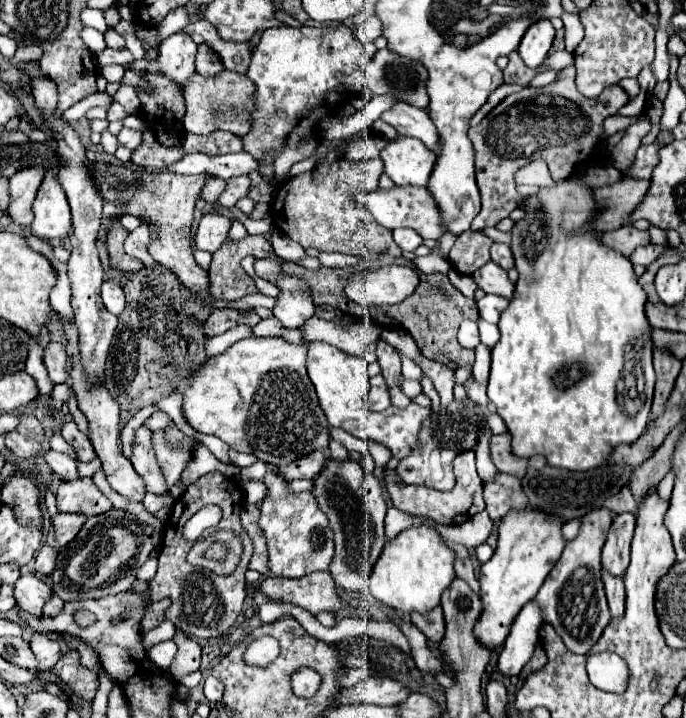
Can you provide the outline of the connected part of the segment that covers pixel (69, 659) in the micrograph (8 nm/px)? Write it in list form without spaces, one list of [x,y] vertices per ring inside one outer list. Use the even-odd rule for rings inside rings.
[[[66,652],[58,666],[54,666],[52,674],[58,674],[58,678],[72,688],[76,696],[80,696],[86,702],[92,702],[98,692],[98,676],[86,668],[80,666],[78,652]]]

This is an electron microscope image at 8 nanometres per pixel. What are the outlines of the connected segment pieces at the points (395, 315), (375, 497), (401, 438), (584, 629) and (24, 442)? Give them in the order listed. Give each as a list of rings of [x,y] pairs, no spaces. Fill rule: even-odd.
[[[418,272],[418,276],[420,276],[420,284],[416,288],[416,294],[412,294],[410,298],[406,298],[404,302],[400,302],[396,306],[390,306],[390,322],[394,326],[408,330],[414,336],[414,340],[418,342],[418,346],[426,358],[442,362],[450,370],[456,370],[464,364],[472,364],[474,350],[462,348],[456,340],[456,334],[458,334],[458,326],[464,318],[478,320],[476,302],[472,298],[462,296],[462,292],[450,284],[446,274],[438,274],[438,272],[430,274],[430,280],[428,280],[428,274]],[[436,286],[442,286],[444,290],[448,290],[448,298],[444,298],[444,294],[436,292]]]
[[[328,460],[326,468],[314,480],[314,490],[320,508],[326,512],[330,520],[330,528],[334,530],[336,554],[330,564],[330,574],[334,582],[346,592],[366,592],[366,578],[382,548],[386,544],[384,536],[384,518],[386,518],[386,502],[380,490],[380,482],[376,476],[366,476],[358,462],[334,462]]]
[[[310,342],[308,376],[316,388],[320,406],[330,426],[342,428],[362,440],[382,442],[392,450],[394,458],[398,460],[410,456],[412,450],[418,446],[418,432],[422,422],[430,416],[430,408],[422,408],[416,402],[410,402],[410,406],[402,410],[396,410],[396,406],[390,406],[384,412],[368,410],[366,398],[370,392],[370,378],[368,378],[368,366],[364,358],[350,356],[326,342]]]
[[[600,508],[584,516],[580,534],[566,544],[560,560],[554,564],[540,592],[534,598],[534,602],[542,610],[542,620],[558,632],[566,648],[574,654],[588,654],[610,622],[610,610],[604,594],[604,584],[600,578],[602,566],[598,566],[600,550],[606,542],[606,532],[610,524],[612,512],[606,508]]]
[[[20,414],[20,426],[6,434],[6,448],[18,458],[30,458],[42,450],[46,432],[36,416]]]

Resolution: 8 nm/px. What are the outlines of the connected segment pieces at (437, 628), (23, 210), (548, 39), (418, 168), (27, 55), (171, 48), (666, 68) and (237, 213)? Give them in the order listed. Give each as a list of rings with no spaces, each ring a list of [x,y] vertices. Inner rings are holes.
[[[436,606],[434,610],[430,610],[428,614],[410,614],[410,622],[430,640],[430,642],[442,642],[444,638],[444,616],[442,616],[442,608]]]
[[[30,166],[30,170],[18,170],[14,178],[10,178],[10,206],[8,214],[12,216],[14,224],[28,226],[32,222],[32,204],[36,192],[42,184],[44,170],[42,166]]]
[[[548,20],[534,22],[528,28],[528,32],[524,34],[524,38],[518,46],[518,54],[522,56],[522,60],[526,62],[528,68],[542,66],[542,62],[548,56],[550,46],[552,46],[552,40],[554,40],[554,28]]]
[[[398,136],[380,154],[384,160],[384,172],[398,186],[428,186],[428,178],[434,170],[436,154],[416,138]]]
[[[39,44],[18,48],[15,55],[10,59],[10,63],[14,66],[21,61],[37,61],[42,57],[43,49]]]
[[[176,32],[162,42],[160,52],[154,60],[150,60],[150,62],[148,60],[134,60],[132,68],[166,76],[182,92],[186,88],[186,82],[196,72],[196,66],[194,66],[196,50],[198,50],[198,46],[192,42],[190,36]]]
[[[658,28],[656,30],[656,58],[654,58],[654,74],[662,82],[670,74],[670,54],[668,54],[667,43],[669,37],[666,31]]]
[[[235,206],[229,210],[235,218],[244,224],[248,234],[250,235],[265,234],[273,228],[272,217],[268,217],[262,220],[252,220]]]

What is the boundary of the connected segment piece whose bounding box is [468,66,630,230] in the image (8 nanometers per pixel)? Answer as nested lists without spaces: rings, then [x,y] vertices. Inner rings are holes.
[[[574,66],[564,68],[556,84],[524,88],[518,94],[504,98],[476,128],[468,130],[474,146],[478,190],[482,196],[482,210],[474,218],[472,230],[496,226],[518,206],[522,196],[516,192],[514,172],[530,160],[544,158],[554,178],[572,176],[576,166],[588,162],[588,158],[598,152],[598,146],[602,146],[604,120],[616,114],[628,100],[630,96],[618,84],[606,88],[600,98],[590,100],[582,96],[574,84]]]

